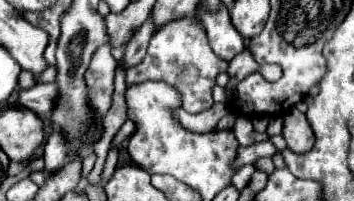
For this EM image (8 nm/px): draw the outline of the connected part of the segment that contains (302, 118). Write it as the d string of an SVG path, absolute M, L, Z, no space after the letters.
M296 107L284 115L282 135L294 153L306 153L314 145L314 131L310 129L306 115Z

